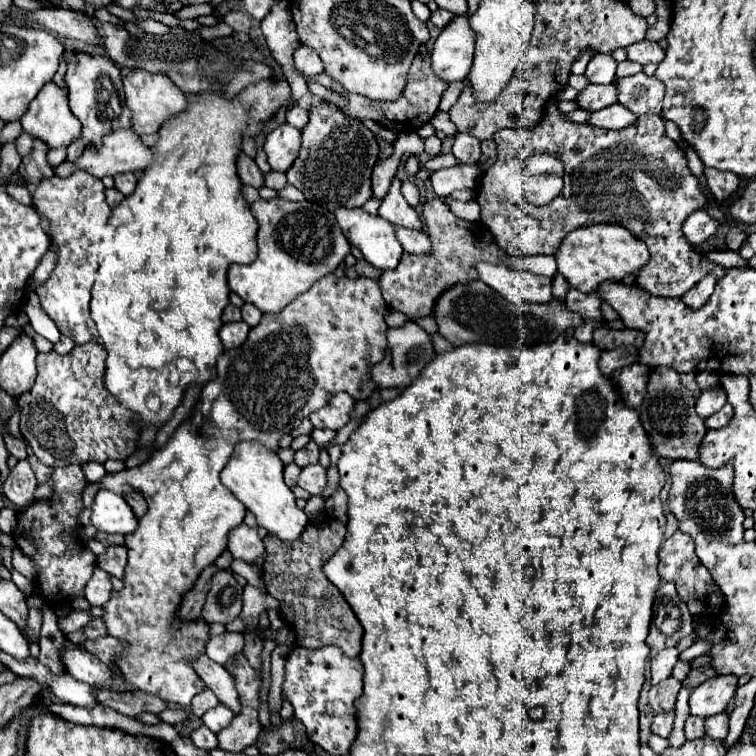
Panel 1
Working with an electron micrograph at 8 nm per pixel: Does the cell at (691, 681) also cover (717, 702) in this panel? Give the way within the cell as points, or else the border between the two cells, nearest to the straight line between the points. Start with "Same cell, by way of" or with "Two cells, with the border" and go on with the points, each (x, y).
Two cells, with the border (691, 689), (697, 688), (700, 684), (702, 684), (702, 682), (705, 682), (706, 680), (709, 680), (710, 678), (713, 678), (715, 675), (717, 675)

